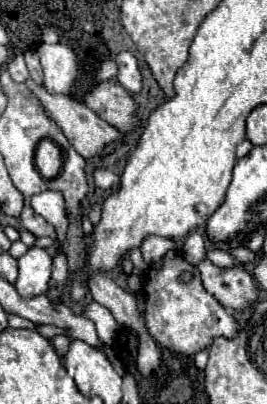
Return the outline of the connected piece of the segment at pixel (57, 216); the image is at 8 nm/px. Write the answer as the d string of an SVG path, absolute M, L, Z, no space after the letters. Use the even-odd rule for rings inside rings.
M44 191L40 195L34 195L32 199L32 207L38 215L42 215L48 223L52 223L58 231L58 243L62 247L64 237L66 237L66 229L68 229L68 219L64 213L64 199L62 193L58 191Z

